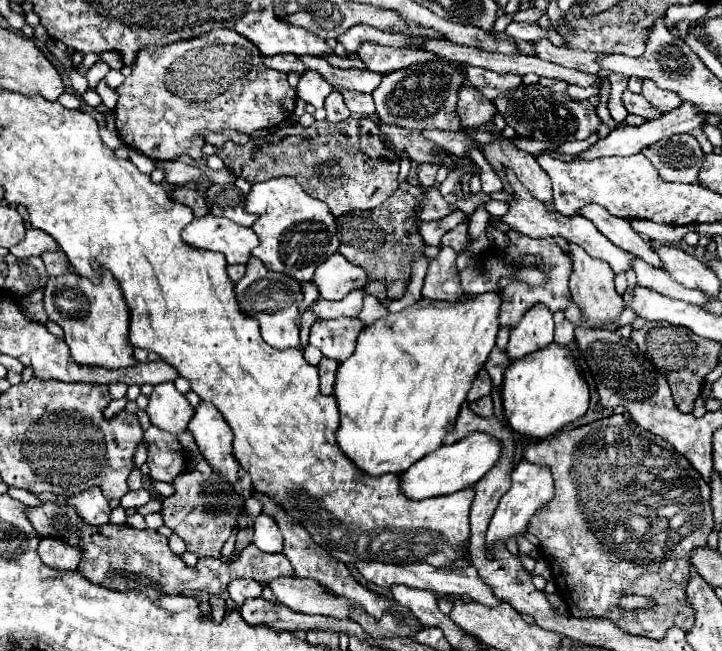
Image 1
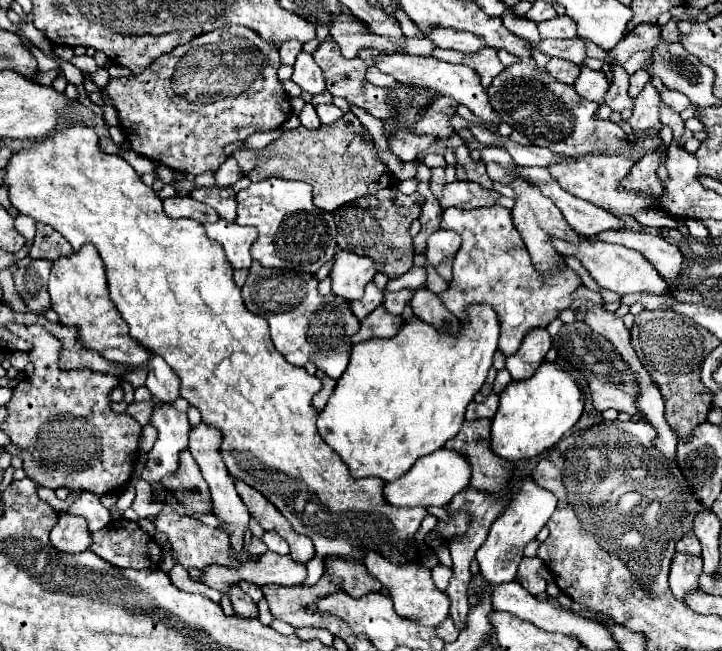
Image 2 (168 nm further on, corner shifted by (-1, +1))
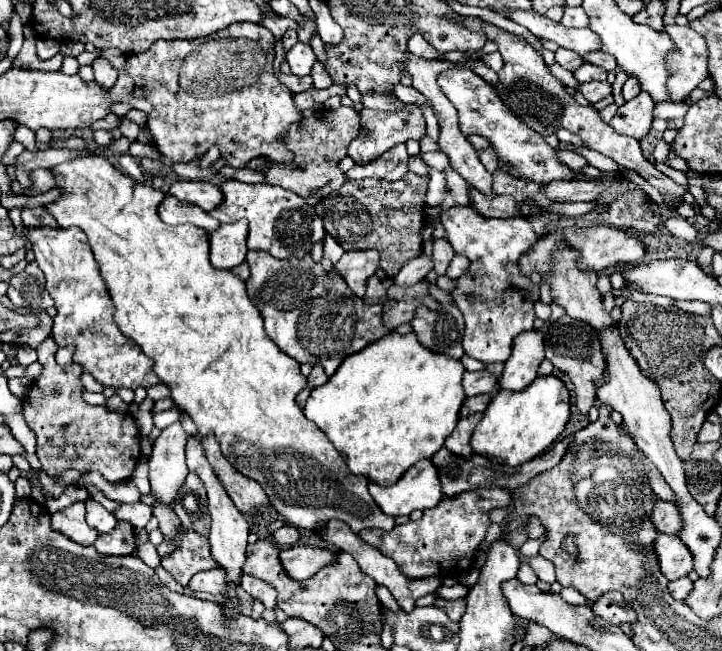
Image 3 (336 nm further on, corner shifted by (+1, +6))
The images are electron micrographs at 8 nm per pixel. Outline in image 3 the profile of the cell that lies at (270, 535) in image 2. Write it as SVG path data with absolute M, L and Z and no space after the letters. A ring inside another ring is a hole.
M284 525L282 529L274 531L272 537L274 537L278 547L292 547L292 545L296 545L302 539L302 531L294 529L292 525Z

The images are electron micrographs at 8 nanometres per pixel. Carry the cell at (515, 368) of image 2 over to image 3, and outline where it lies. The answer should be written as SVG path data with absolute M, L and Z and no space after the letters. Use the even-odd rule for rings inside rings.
M536 329L520 333L514 339L512 355L504 363L504 371L500 375L500 389L522 391L536 379L536 369L540 367L540 359L544 357L544 335Z

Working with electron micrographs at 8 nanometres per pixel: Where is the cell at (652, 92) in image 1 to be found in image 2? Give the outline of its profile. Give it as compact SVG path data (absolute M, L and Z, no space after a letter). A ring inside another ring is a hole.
M648 82L642 90L640 96L634 98L634 112L632 118L628 120L632 128L654 128L660 124L660 106L662 106L662 98L660 92L654 88L652 82Z

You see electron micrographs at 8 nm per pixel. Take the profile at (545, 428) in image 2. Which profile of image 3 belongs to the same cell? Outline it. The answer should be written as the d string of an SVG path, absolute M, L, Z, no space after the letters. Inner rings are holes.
M536 377L524 391L500 391L484 411L482 421L476 425L470 447L474 453L488 457L502 465L522 465L544 453L564 431L570 417L570 395L566 385L554 377Z

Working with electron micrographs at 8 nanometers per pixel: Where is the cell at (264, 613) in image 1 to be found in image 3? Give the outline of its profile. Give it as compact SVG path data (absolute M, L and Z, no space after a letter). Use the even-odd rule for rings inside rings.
M216 567L216 569L208 569L202 573L196 573L190 579L188 585L192 591L208 591L208 593L224 593L226 591L226 573Z

